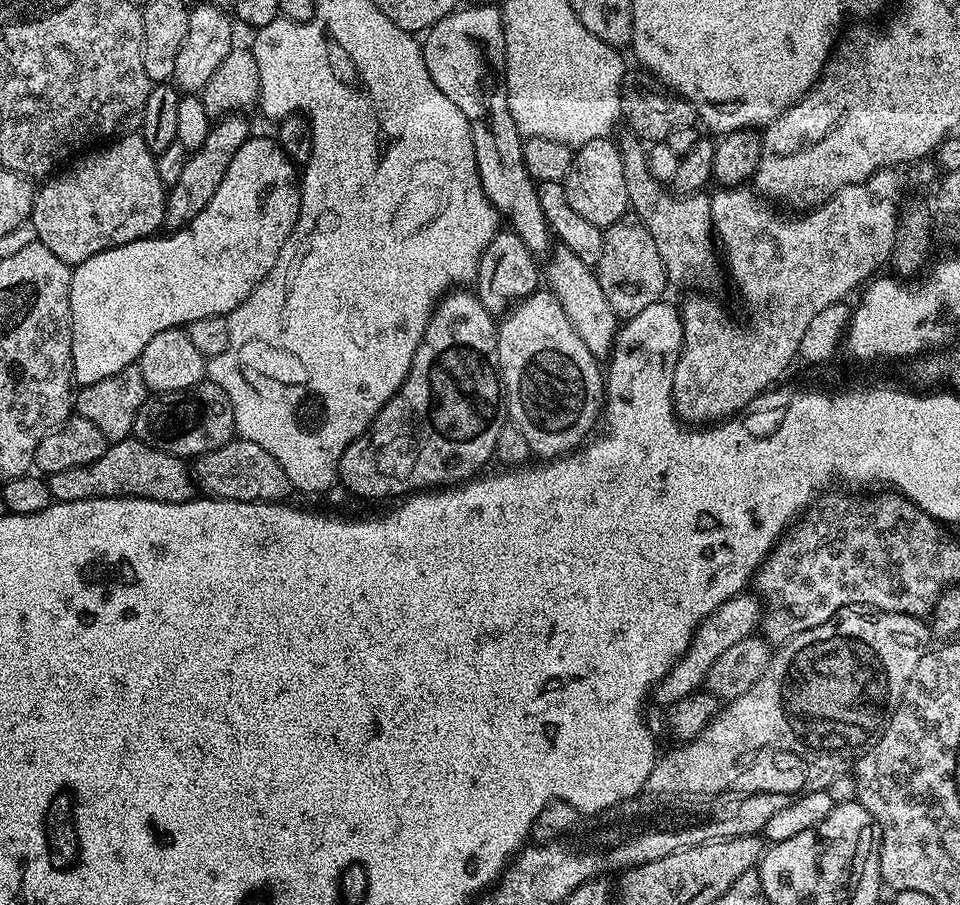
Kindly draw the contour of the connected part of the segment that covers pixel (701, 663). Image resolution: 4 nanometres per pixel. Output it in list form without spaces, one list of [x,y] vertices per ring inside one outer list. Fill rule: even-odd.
[[[741,594],[733,600],[727,600],[716,608],[700,624],[700,628],[692,636],[688,652],[670,669],[668,675],[656,685],[654,700],[661,706],[667,706],[686,698],[686,694],[697,691],[707,681],[708,672],[734,646],[734,642],[742,642],[742,638],[753,635],[762,624],[762,604],[755,595]]]

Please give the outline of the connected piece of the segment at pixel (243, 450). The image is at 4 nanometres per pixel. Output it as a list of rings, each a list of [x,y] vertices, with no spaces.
[[[233,438],[218,450],[195,457],[190,471],[197,489],[205,497],[217,500],[237,500],[251,504],[284,502],[289,499],[288,492],[293,491],[290,478],[286,478],[282,466],[278,466],[278,462],[274,462],[274,458],[270,458],[262,446],[254,446],[254,442],[239,438]]]

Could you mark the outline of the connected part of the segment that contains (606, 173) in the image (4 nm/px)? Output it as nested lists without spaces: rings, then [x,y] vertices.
[[[599,136],[581,144],[572,157],[570,174],[566,174],[562,183],[566,198],[570,198],[570,206],[574,206],[576,213],[582,214],[586,222],[602,230],[618,222],[618,218],[622,218],[629,211],[626,173],[622,171],[622,154],[615,139]]]

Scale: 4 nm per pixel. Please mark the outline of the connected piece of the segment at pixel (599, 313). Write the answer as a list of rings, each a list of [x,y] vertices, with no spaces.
[[[562,246],[557,247],[551,256],[548,272],[546,268],[547,291],[553,292],[558,302],[562,302],[562,310],[566,310],[570,326],[574,326],[574,330],[578,330],[578,338],[586,342],[586,350],[590,350],[590,354],[594,357],[607,357],[612,350],[612,341],[616,339],[618,317],[613,312],[610,302],[606,302],[606,298],[600,293],[600,283],[595,271]]]

